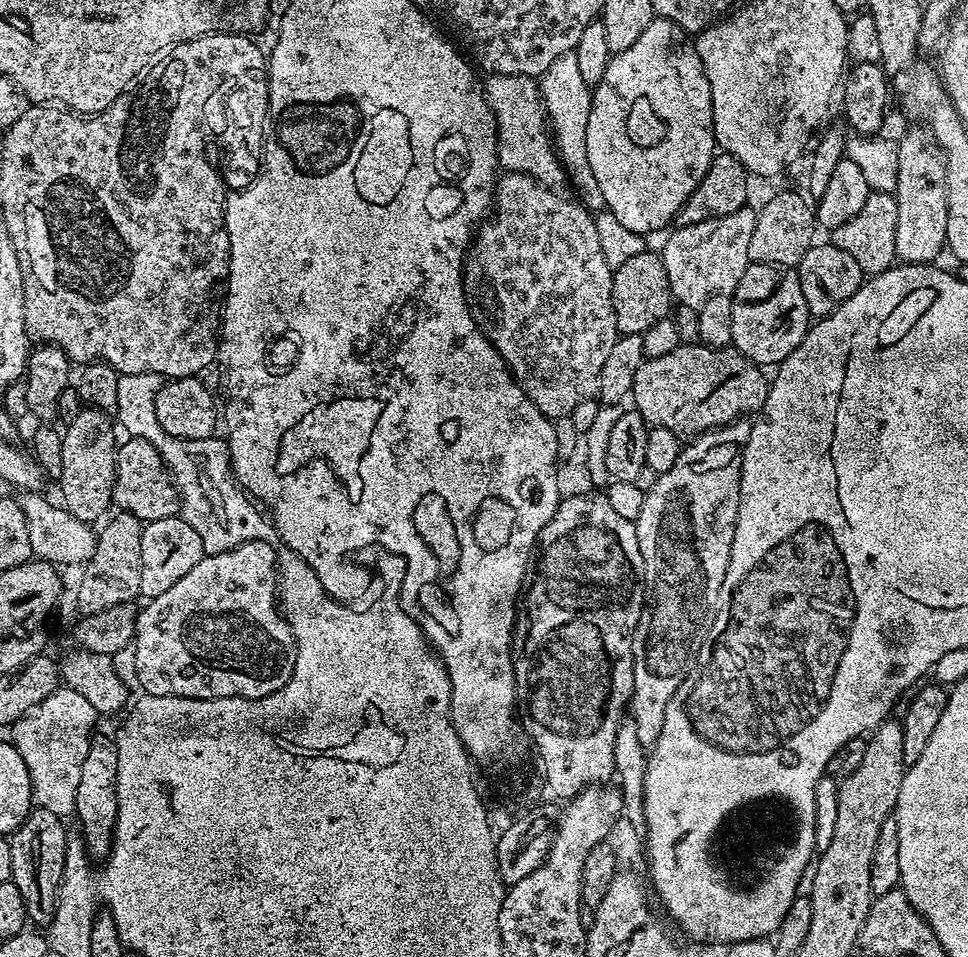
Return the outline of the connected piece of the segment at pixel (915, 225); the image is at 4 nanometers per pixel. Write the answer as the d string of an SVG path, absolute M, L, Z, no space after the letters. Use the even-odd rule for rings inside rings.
M912 126L912 129L905 134L904 137L899 137L896 149L898 150L898 182L896 183L896 191L894 193L898 202L898 226L894 229L894 246L896 247L897 261L906 264L930 264L939 261L940 251L945 251L948 239L946 238L946 222L948 221L948 179L946 178L946 158L944 151L936 145L936 140L924 126Z

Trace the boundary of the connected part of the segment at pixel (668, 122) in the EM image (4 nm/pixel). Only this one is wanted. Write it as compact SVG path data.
M653 18L650 26L642 30L638 42L627 50L615 53L606 66L606 74L602 74L602 82L598 82L592 89L592 105L590 118L586 125L586 155L590 167L594 172L594 179L605 199L605 206L609 213L628 232L656 232L659 228L667 229L676 219L676 213L690 198L690 194L702 182L706 170L710 170L712 157L717 155L718 145L714 134L714 114L712 113L712 99L710 98L710 82L706 82L706 70L702 70L702 62L696 53L695 43L690 39L689 33L683 32L677 24L669 20Z

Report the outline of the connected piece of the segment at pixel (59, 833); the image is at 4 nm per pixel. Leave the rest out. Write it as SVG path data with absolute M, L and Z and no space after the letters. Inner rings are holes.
M36 806L10 836L10 855L14 865L11 880L22 893L28 919L33 925L47 926L56 916L64 867L70 859L68 832L64 824L65 821L58 814Z

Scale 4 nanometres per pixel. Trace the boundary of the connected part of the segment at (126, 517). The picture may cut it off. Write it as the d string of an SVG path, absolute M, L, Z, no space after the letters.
M117 511L116 517L105 526L99 529L96 546L92 559L83 565L84 577L76 588L76 604L83 615L98 614L102 610L110 610L110 606L119 604L131 604L140 596L142 586L142 522L134 518L129 512Z

